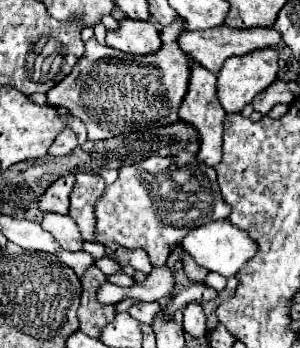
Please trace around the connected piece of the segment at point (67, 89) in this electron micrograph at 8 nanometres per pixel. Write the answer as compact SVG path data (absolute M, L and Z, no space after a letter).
M178 17L162 29L162 45L156 53L132 55L130 59L116 59L108 45L100 45L96 37L92 37L74 69L46 93L48 103L64 105L74 117L82 119L90 141L176 123L192 75L192 57L178 45L184 25L184 19Z

